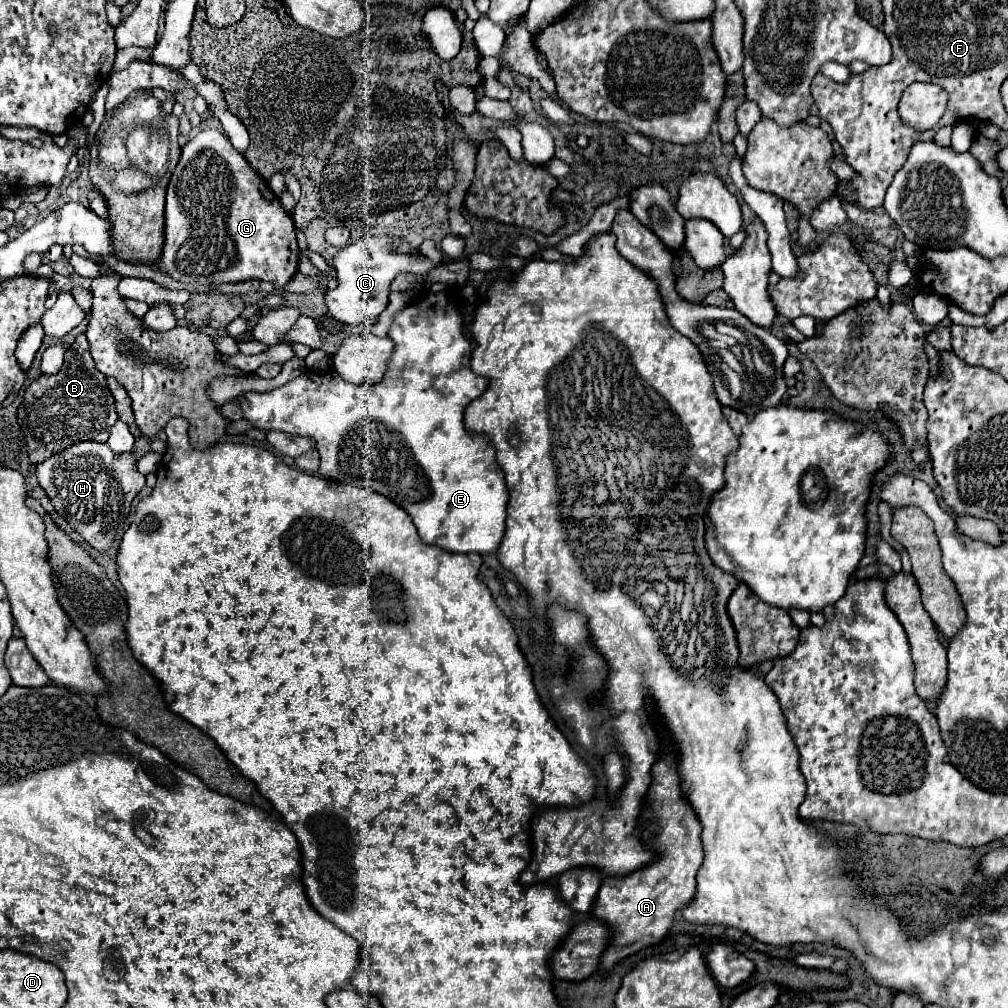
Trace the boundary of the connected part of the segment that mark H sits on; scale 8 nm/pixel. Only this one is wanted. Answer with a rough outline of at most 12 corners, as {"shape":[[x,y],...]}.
{"shape":[[84,441],[36,467],[58,513],[106,551],[146,485],[134,453]]}

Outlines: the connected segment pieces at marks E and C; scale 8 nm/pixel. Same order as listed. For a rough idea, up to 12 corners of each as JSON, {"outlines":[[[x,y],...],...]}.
{"outlines":[[[458,289],[394,315],[380,383],[306,369],[236,401],[320,477],[492,553],[508,487],[464,409]],[[400,231],[364,235],[334,257],[326,291],[336,321],[368,323],[400,273],[426,275],[428,257],[392,251]]]}

